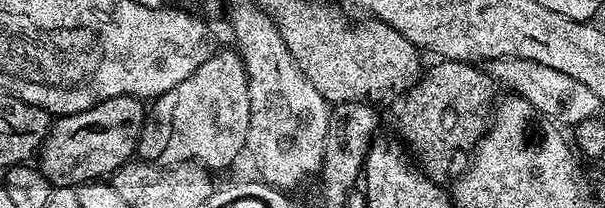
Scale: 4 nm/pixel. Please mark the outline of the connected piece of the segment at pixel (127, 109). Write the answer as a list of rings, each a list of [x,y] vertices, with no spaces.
[[[127,94],[112,96],[112,100],[99,102],[84,112],[63,114],[50,125],[38,156],[38,167],[50,183],[60,187],[77,188],[87,182],[113,176],[135,157],[147,117],[148,110],[143,99]]]

